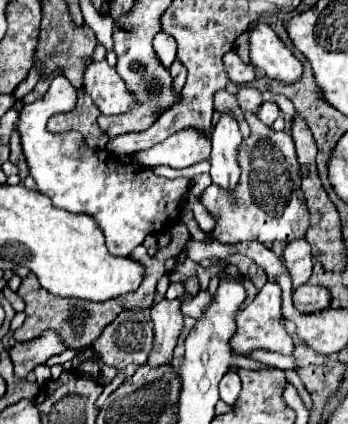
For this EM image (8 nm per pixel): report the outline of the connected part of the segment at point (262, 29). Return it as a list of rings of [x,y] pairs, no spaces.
[[[256,22],[248,28],[248,42],[250,42],[250,58],[252,64],[262,70],[268,78],[280,82],[296,82],[302,76],[300,60],[284,46],[284,42],[274,34],[274,30],[264,24]]]

